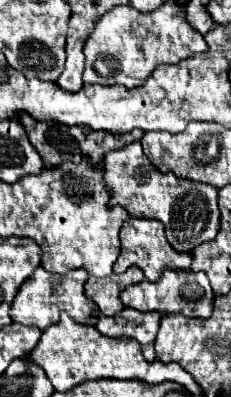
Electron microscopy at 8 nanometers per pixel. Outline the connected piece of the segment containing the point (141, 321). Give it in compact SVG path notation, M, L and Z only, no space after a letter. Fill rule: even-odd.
M123 308L117 318L105 318L101 316L97 322L97 330L107 336L107 338L133 338L141 344L145 360L153 362L155 360L155 350L153 342L159 330L159 320L161 314L157 312L139 312L139 310L129 310Z

